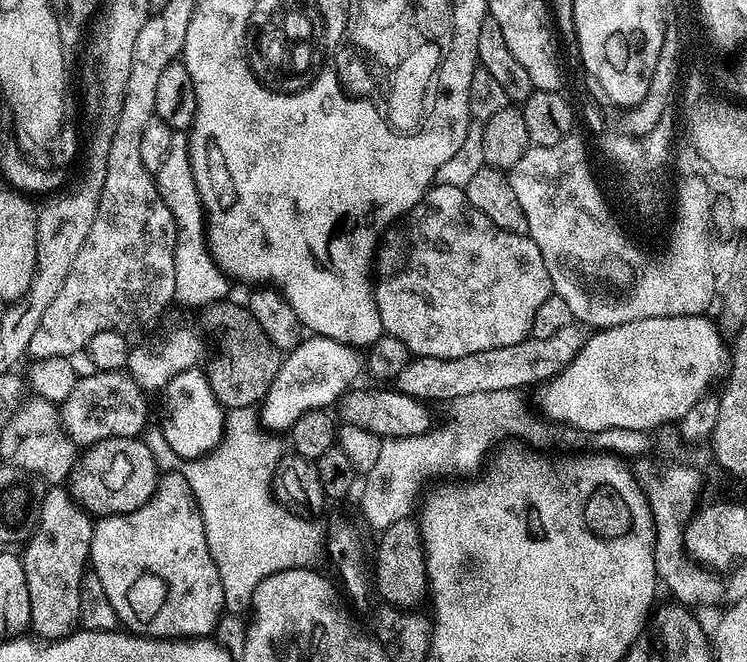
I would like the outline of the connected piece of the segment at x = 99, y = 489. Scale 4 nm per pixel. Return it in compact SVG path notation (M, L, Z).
M134 436L106 438L79 457L70 477L70 491L85 512L96 518L121 516L138 510L156 493L156 456L142 441Z

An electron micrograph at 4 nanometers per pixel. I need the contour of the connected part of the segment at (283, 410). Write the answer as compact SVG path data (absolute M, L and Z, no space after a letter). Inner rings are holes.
M309 335L281 359L278 374L258 405L259 423L269 431L287 433L302 414L315 408L327 409L332 395L345 391L344 380L356 380L360 372L362 376L362 356L357 349L325 336Z

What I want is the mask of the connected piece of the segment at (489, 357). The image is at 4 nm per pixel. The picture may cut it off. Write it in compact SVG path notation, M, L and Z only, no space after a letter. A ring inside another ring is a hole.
M574 322L558 330L550 338L529 338L514 346L498 346L490 350L478 350L478 354L466 354L462 358L434 358L433 356L416 356L398 374L395 387L407 396L416 400L433 402L432 400L455 400L460 402L464 395L486 394L494 391L516 392L520 388L528 388L531 384L543 385L556 376L578 354L586 339L586 332L579 323Z

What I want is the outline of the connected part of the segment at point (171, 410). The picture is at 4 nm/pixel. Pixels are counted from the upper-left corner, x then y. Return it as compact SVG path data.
M194 367L180 371L161 389L160 398L162 436L167 446L182 460L200 459L220 445L224 437L226 412L214 398L207 373L203 369Z

